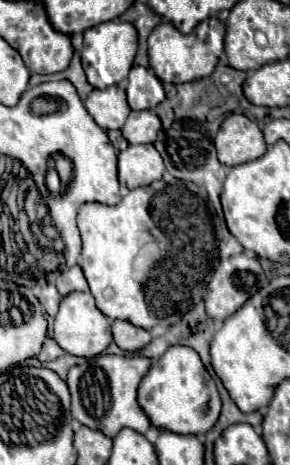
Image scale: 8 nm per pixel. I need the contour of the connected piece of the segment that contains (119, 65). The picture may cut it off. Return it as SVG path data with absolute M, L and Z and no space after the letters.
M106 21L96 27L90 27L84 31L84 47L80 51L82 65L88 77L88 83L96 89L106 89L110 85L116 85L128 77L128 71L134 63L136 55L136 27L126 21Z

